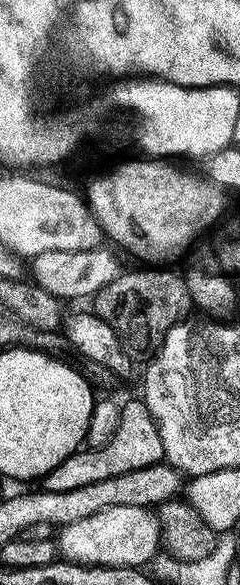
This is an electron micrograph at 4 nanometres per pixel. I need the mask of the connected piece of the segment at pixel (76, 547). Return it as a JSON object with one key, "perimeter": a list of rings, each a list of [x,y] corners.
{"perimeter":[[[108,508],[108,512],[100,512],[100,516],[92,516],[88,520],[80,520],[80,524],[61,527],[56,538],[58,553],[67,562],[76,562],[79,566],[128,566],[146,568],[160,554],[164,546],[164,526],[159,515],[150,508]]]}

